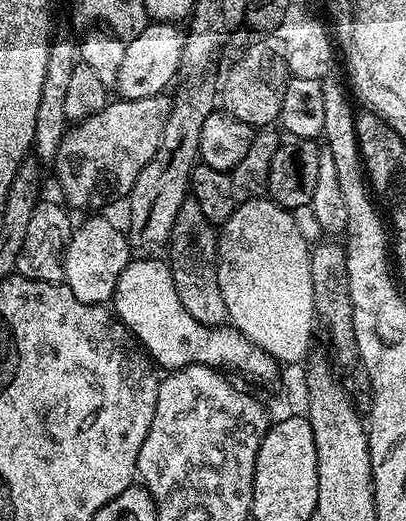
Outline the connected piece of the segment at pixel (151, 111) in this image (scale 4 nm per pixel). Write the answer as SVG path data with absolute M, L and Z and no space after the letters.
M168 94L151 96L150 98L134 98L133 100L121 100L116 98L108 103L105 108L98 110L98 114L90 114L90 118L73 123L71 127L69 127L67 134L62 138L62 146L58 150L58 154L54 161L54 167L56 167L56 180L60 183L61 194L64 195L64 197L62 197L63 203L72 210L75 210L75 208L92 208L88 210L100 210L113 200L128 197L130 193L132 193L132 187L138 178L138 174L142 174L146 162L150 162L150 158L154 158L154 154L158 150L158 142L162 142L162 130L170 118L172 102L173 97L171 95L168 96Z

